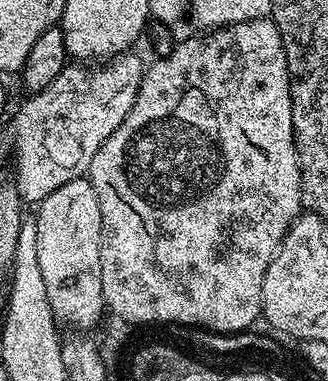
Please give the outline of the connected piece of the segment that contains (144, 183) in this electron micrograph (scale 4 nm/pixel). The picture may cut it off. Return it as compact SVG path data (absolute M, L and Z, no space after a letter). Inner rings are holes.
M270 18L262 20L246 20L236 24L226 24L223 28L217 28L210 32L202 33L188 40L178 41L171 51L160 55L156 64L148 63L143 73L143 81L137 90L137 98L125 114L125 120L93 154L93 162L89 166L86 179L91 181L93 190L97 190L97 198L101 202L101 286L103 287L103 303L112 312L122 313L122 321L131 324L196 324L200 330L208 333L246 333L251 323L260 319L263 310L263 295L261 286L265 282L265 270L269 270L269 262L277 254L289 226L300 215L301 201L303 199L303 187L301 186L301 174L299 173L299 155L295 149L295 131L293 130L293 106L291 105L291 83L289 82L289 70L287 69L287 59L285 58L285 46L281 34L277 30L275 21Z

